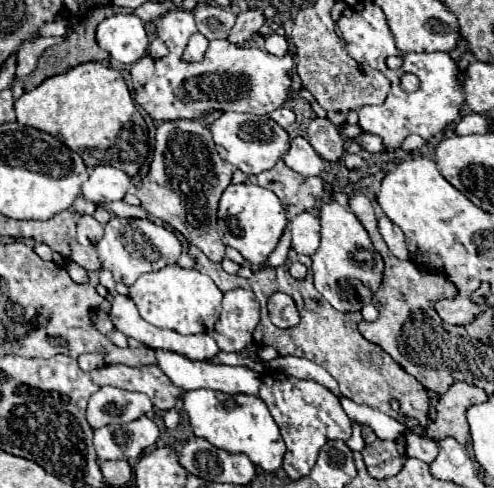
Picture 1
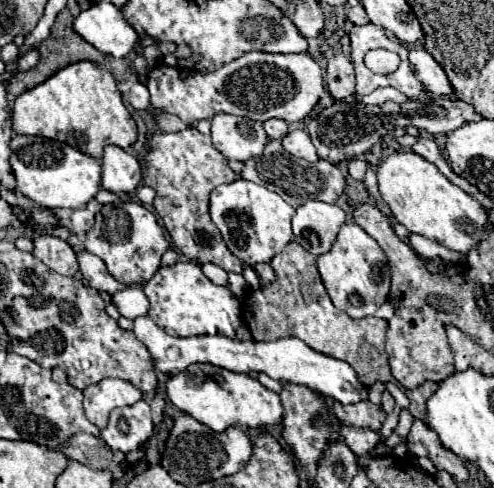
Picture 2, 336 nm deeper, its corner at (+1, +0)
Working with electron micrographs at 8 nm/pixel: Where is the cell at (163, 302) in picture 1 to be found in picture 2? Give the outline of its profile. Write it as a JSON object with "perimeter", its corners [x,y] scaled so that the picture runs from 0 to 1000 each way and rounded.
{"perimeter":[[[354,539],[346,547],[326,547],[294,584],[306,629],[302,650],[342,686],[387,691],[387,686],[455,686],[476,695],[476,678],[488,666],[488,621],[468,609],[460,588],[427,580],[399,539]]]}

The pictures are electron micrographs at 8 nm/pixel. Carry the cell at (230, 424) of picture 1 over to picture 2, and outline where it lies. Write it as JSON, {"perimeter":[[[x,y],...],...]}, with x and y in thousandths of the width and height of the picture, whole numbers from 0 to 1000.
{"perimeter":[[[395,744],[383,748],[374,760],[350,768],[338,781],[338,814],[370,846],[395,855],[399,863],[407,863],[439,887],[455,883],[464,871],[476,867],[492,875],[557,871],[573,855],[573,834],[557,801],[545,801],[500,764],[472,764],[427,744]]]}

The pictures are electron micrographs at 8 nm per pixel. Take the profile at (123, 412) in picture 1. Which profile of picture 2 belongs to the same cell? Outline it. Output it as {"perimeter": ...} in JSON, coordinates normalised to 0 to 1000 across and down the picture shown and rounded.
{"perimeter":[[[209,777],[196,789],[180,789],[168,805],[172,805],[168,818],[172,850],[200,879],[217,871],[225,838],[269,830],[289,814],[277,793],[269,793],[261,781],[249,777]]]}

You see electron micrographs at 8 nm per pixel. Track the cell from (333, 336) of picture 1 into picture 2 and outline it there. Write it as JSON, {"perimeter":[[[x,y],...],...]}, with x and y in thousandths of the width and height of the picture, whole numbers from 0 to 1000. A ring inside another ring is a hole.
{"perimeter":[[[585,498],[573,518],[565,518],[549,547],[557,551],[557,576],[528,596],[508,600],[496,613],[492,625],[492,654],[504,670],[516,699],[557,699],[565,691],[605,691],[617,699],[630,715],[702,740],[727,768],[727,781],[739,793],[751,793],[759,781],[802,787],[828,814],[828,842],[840,859],[860,859],[860,822],[877,809],[877,797],[885,797],[881,781],[860,781],[842,799],[826,799],[812,791],[796,773],[779,723],[779,678],[783,658],[767,650],[735,650],[735,654],[711,654],[698,637],[686,637],[646,568],[642,555],[642,527],[617,514],[605,498]],[[577,523],[577,527],[569,527]],[[577,539],[601,539],[601,543],[577,543]]]}

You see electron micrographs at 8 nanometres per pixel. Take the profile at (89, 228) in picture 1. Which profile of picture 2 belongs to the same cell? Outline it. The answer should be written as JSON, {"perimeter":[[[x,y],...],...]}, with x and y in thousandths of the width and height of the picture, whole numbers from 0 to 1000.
{"perimeter":[[[152,428],[144,441],[144,469],[156,486],[168,486],[188,465],[188,436],[180,428]]]}

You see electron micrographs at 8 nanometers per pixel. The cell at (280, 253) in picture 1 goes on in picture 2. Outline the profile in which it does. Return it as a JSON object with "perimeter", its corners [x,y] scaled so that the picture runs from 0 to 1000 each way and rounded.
{"perimeter":[[[524,539],[524,543],[516,543],[512,551],[516,551],[520,564],[528,568],[528,576],[536,576],[536,580],[553,580],[553,576],[557,576],[557,555],[553,555],[549,543],[540,543],[540,539]]]}

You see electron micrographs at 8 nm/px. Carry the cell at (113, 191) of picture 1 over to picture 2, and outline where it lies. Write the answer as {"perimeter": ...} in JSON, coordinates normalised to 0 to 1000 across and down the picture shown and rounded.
{"perimeter":[[[217,297],[204,326],[204,379],[229,395],[269,395],[285,375],[285,334],[237,297]]]}

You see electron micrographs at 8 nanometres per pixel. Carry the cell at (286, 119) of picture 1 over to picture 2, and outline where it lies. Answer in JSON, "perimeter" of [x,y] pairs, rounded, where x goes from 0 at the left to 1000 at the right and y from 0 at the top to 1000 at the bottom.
{"perimeter":[[[545,244],[545,248],[532,252],[532,260],[536,260],[545,285],[573,285],[577,273],[585,268],[585,256],[569,244]]]}

